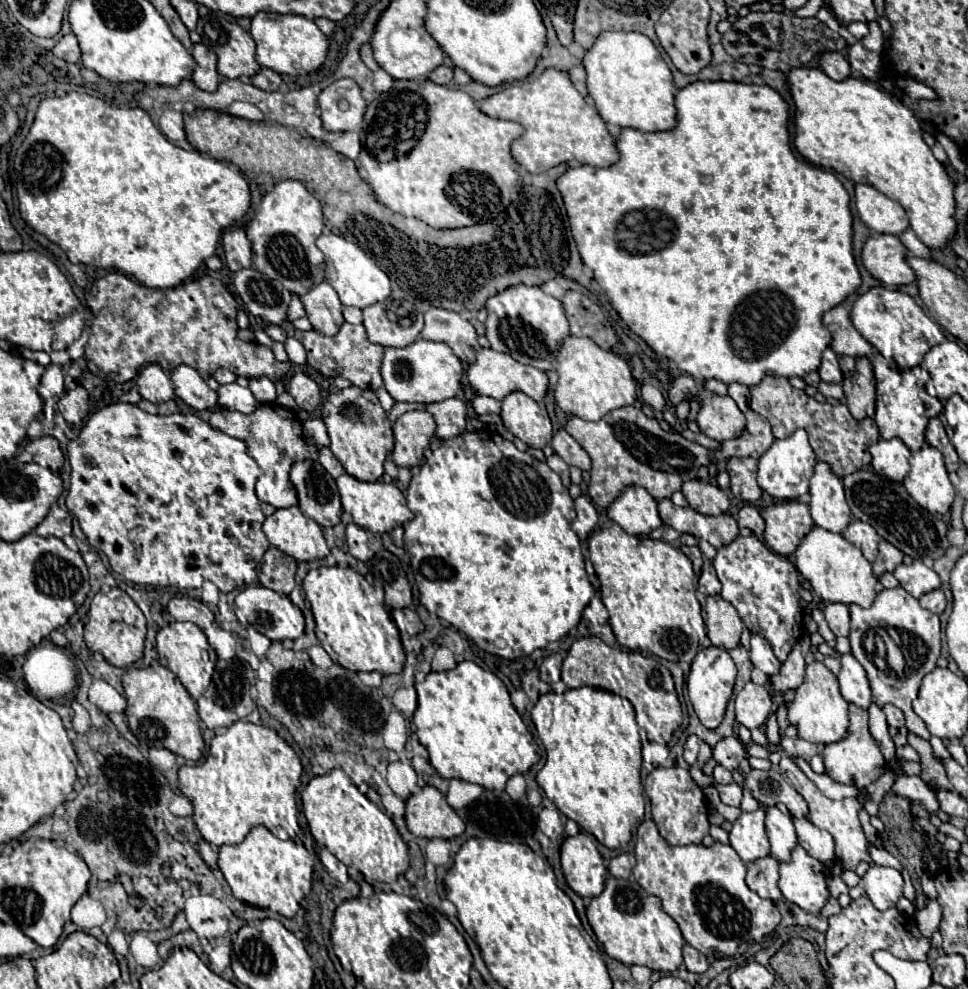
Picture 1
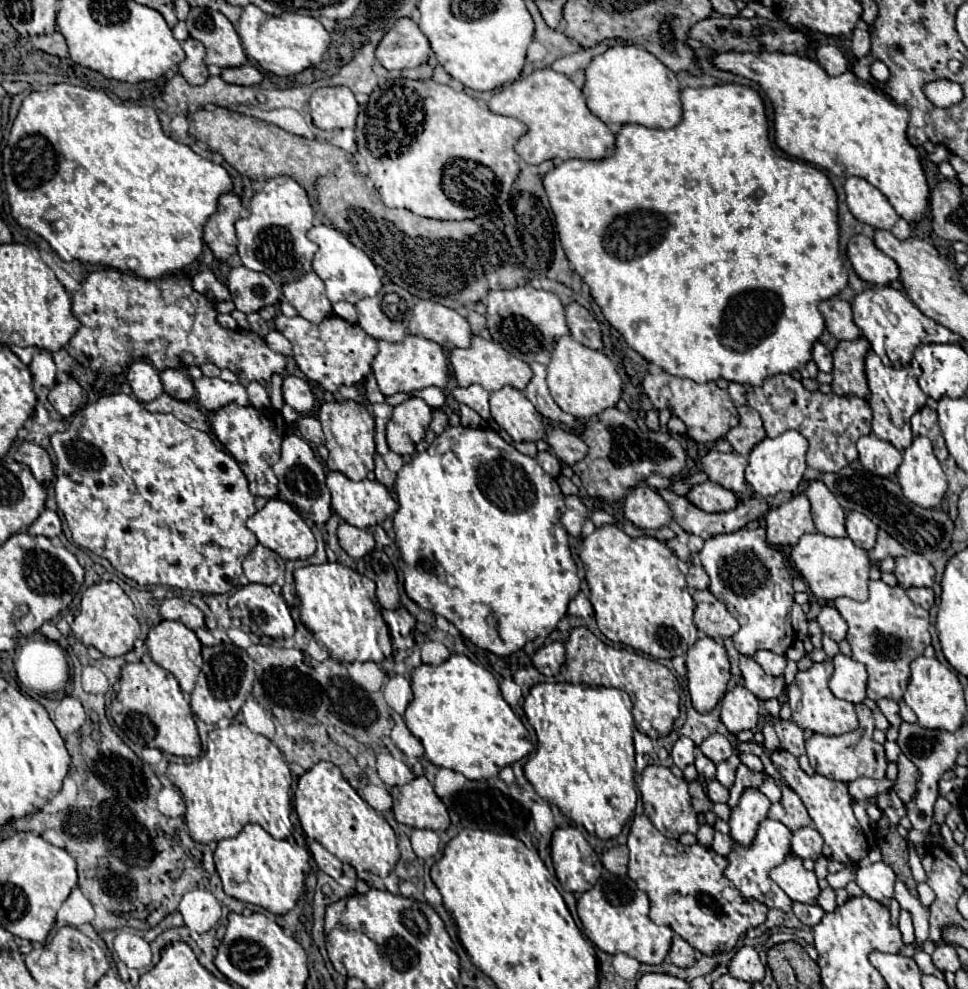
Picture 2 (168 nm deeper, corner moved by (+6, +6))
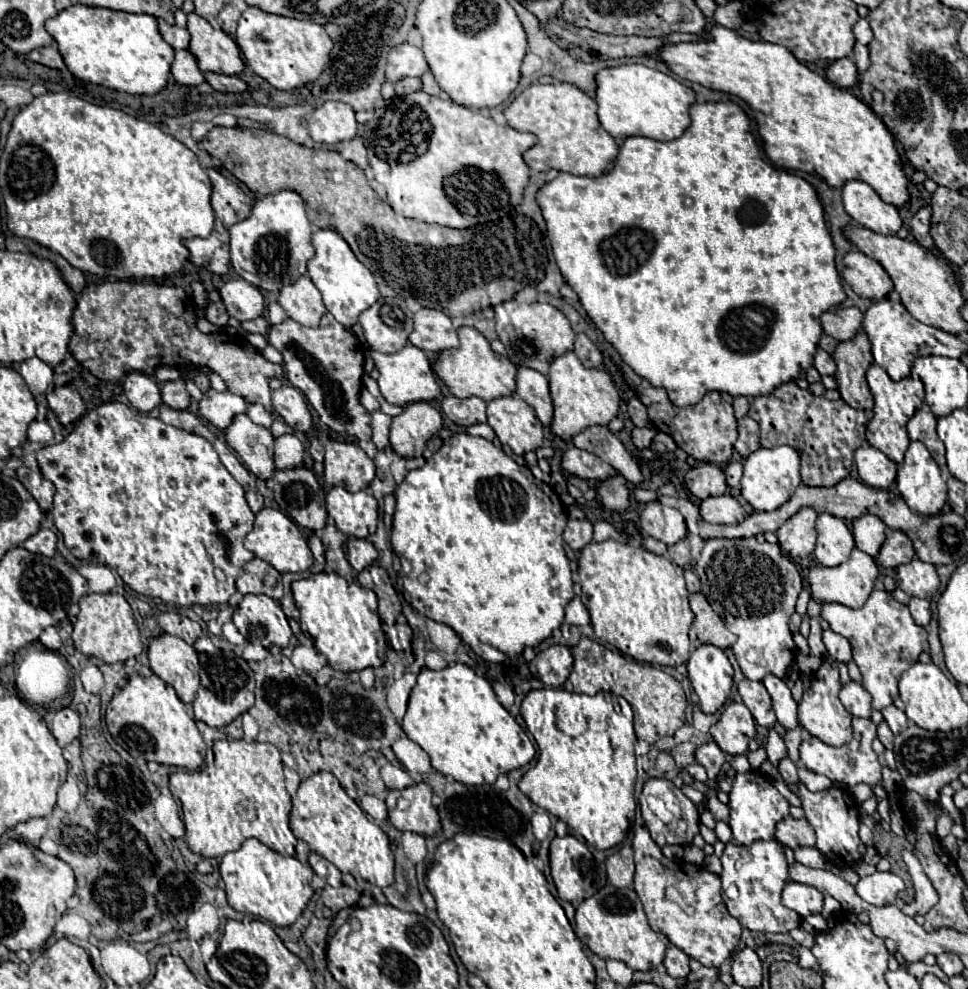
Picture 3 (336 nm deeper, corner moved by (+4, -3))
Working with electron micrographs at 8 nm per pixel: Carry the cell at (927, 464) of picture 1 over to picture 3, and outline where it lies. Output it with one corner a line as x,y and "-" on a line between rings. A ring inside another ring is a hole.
920,441
910,443
904,463
898,467
896,485
914,513
936,515
946,503
946,481
926,445

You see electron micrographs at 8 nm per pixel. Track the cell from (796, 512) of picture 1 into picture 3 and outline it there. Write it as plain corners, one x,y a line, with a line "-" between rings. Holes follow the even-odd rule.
800,509
796,515
792,515
778,531
778,543
790,557
806,557
816,547
816,521
818,513
814,509

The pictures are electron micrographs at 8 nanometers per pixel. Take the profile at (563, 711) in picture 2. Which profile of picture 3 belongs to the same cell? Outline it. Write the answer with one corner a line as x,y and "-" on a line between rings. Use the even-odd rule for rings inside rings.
536,689
530,691
520,709
528,731
538,743
538,761
524,773
518,787
538,807
562,819
574,833
596,849
612,849
624,839
629,831
628,813
636,809
634,781
636,781
636,758
634,743
636,735
632,727
632,709
624,697
612,697
606,693
580,695
566,689

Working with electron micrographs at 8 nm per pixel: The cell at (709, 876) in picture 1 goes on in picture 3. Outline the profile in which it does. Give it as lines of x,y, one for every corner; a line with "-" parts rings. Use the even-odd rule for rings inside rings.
642,825
634,829
632,839
634,849
634,891
638,893
648,923
654,931
666,935
672,945
688,953
692,959
698,959
706,967
720,967
736,949
742,925
736,917
732,917
724,905
720,893
720,877
710,873
702,865
692,865
686,861
672,861
664,857
660,847
652,841
650,831
-
674,887
680,893
680,903
666,899
666,889

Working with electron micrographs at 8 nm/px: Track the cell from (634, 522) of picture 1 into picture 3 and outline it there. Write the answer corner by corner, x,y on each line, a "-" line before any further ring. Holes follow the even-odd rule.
648,501
640,511
640,531
666,545
674,545
686,537
686,523
678,509
664,507
660,501

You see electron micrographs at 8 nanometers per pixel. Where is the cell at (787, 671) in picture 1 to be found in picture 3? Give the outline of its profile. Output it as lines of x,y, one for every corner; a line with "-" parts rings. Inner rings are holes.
742,679
738,685
738,693
742,695
742,701
752,711
754,719
762,727
772,727
776,723
776,715
772,711
772,703
768,697
768,691
760,681

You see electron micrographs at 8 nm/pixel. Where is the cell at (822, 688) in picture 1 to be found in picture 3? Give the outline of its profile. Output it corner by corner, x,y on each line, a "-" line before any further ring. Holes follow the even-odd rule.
826,659
822,667
816,673
826,673
826,679
816,677
810,687
804,691
804,697
798,705
798,723
804,727
810,735
818,737
826,745
846,745
852,741
852,715
844,709
844,705
838,699
840,691
840,675
838,675
838,665
834,659

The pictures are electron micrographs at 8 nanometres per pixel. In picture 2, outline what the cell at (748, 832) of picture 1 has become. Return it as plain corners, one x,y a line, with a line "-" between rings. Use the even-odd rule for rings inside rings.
746,788
728,820
730,838
742,846
750,846
756,836
758,824
768,816
768,808
770,800
758,788

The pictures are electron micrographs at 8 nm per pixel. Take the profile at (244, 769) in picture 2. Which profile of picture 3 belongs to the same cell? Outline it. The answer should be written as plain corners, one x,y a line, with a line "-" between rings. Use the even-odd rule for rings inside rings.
244,739
214,741
214,765
202,771
178,771
170,775
170,793
182,803
182,819
186,825
184,839
188,847
202,857
222,857
228,851
236,851
248,837
256,837
282,855
296,855
296,837
290,829
292,801
284,787
280,753
272,743
248,743

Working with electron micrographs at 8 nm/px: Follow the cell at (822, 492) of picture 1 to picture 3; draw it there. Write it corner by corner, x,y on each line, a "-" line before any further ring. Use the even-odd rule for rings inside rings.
820,513
816,519
816,531
818,545
814,549
814,557
820,565
840,565
850,557
850,551
854,549
854,539
842,519
830,513

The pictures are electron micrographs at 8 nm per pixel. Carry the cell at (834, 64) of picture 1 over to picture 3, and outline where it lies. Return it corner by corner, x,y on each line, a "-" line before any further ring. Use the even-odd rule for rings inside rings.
836,59
830,63
828,71
826,71
828,81
832,81
836,87
852,87
858,81
858,69
854,65
852,59

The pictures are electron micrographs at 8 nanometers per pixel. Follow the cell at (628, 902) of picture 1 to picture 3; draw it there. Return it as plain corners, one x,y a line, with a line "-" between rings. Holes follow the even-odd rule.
604,885
596,895
584,899
576,909
576,935
600,959
624,961
634,971
652,971
664,961
670,941
650,929
644,907
632,887

